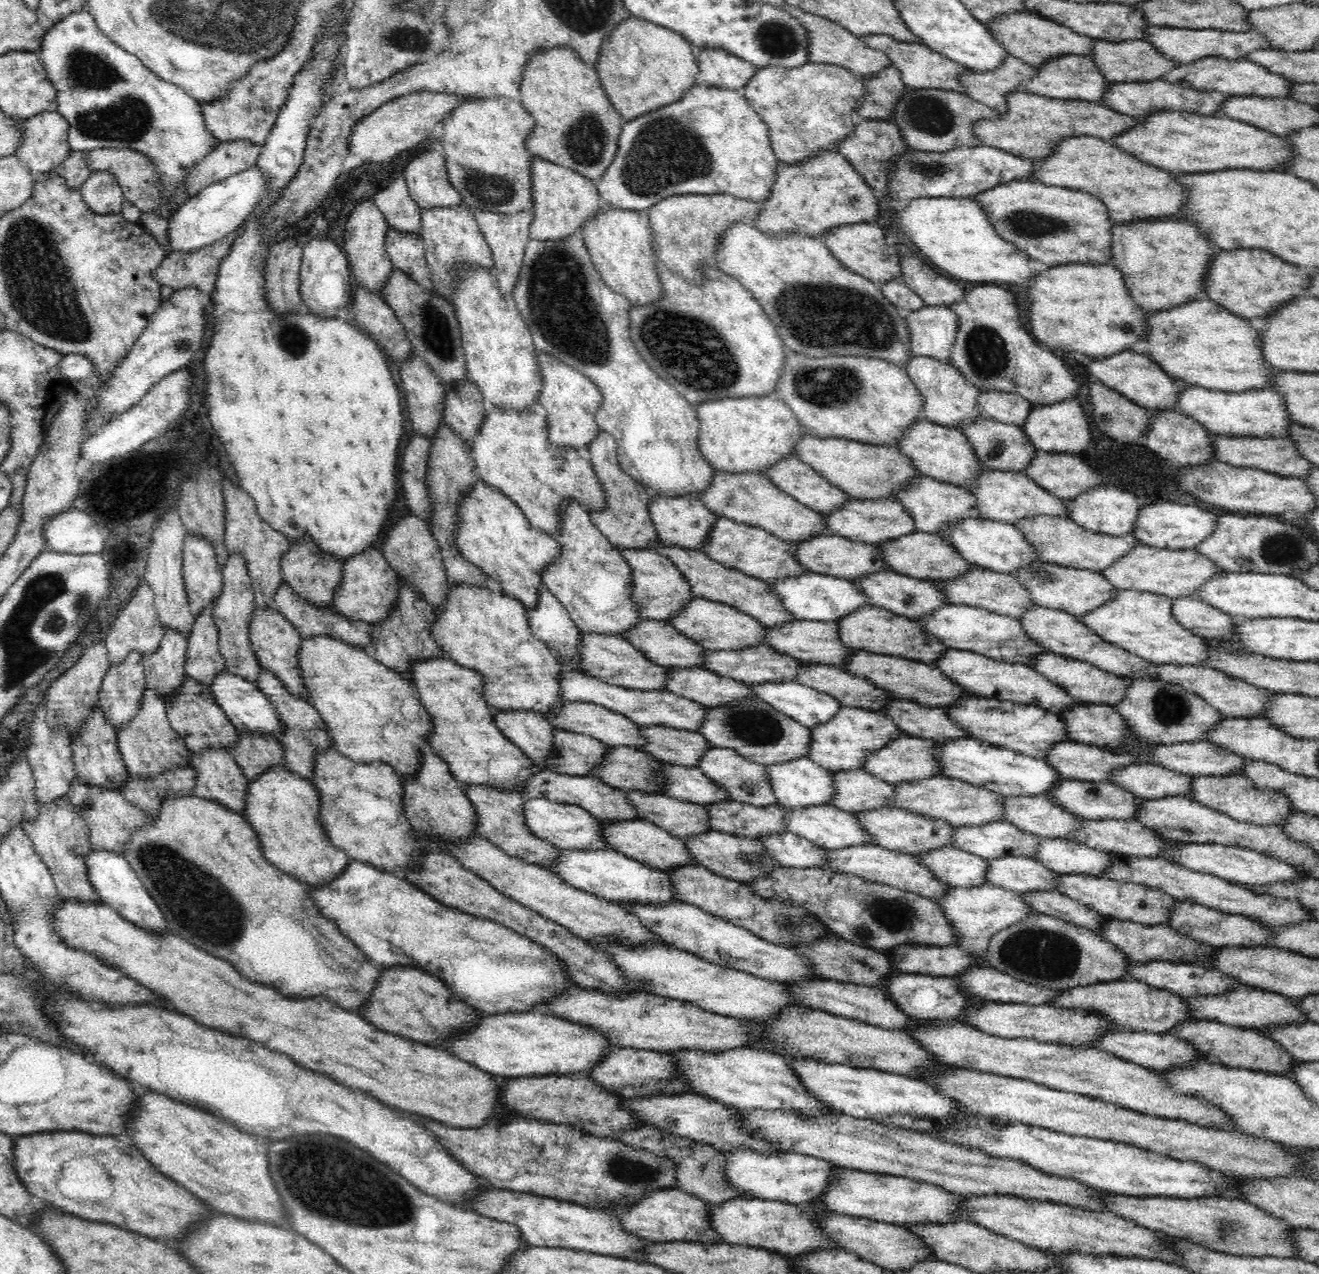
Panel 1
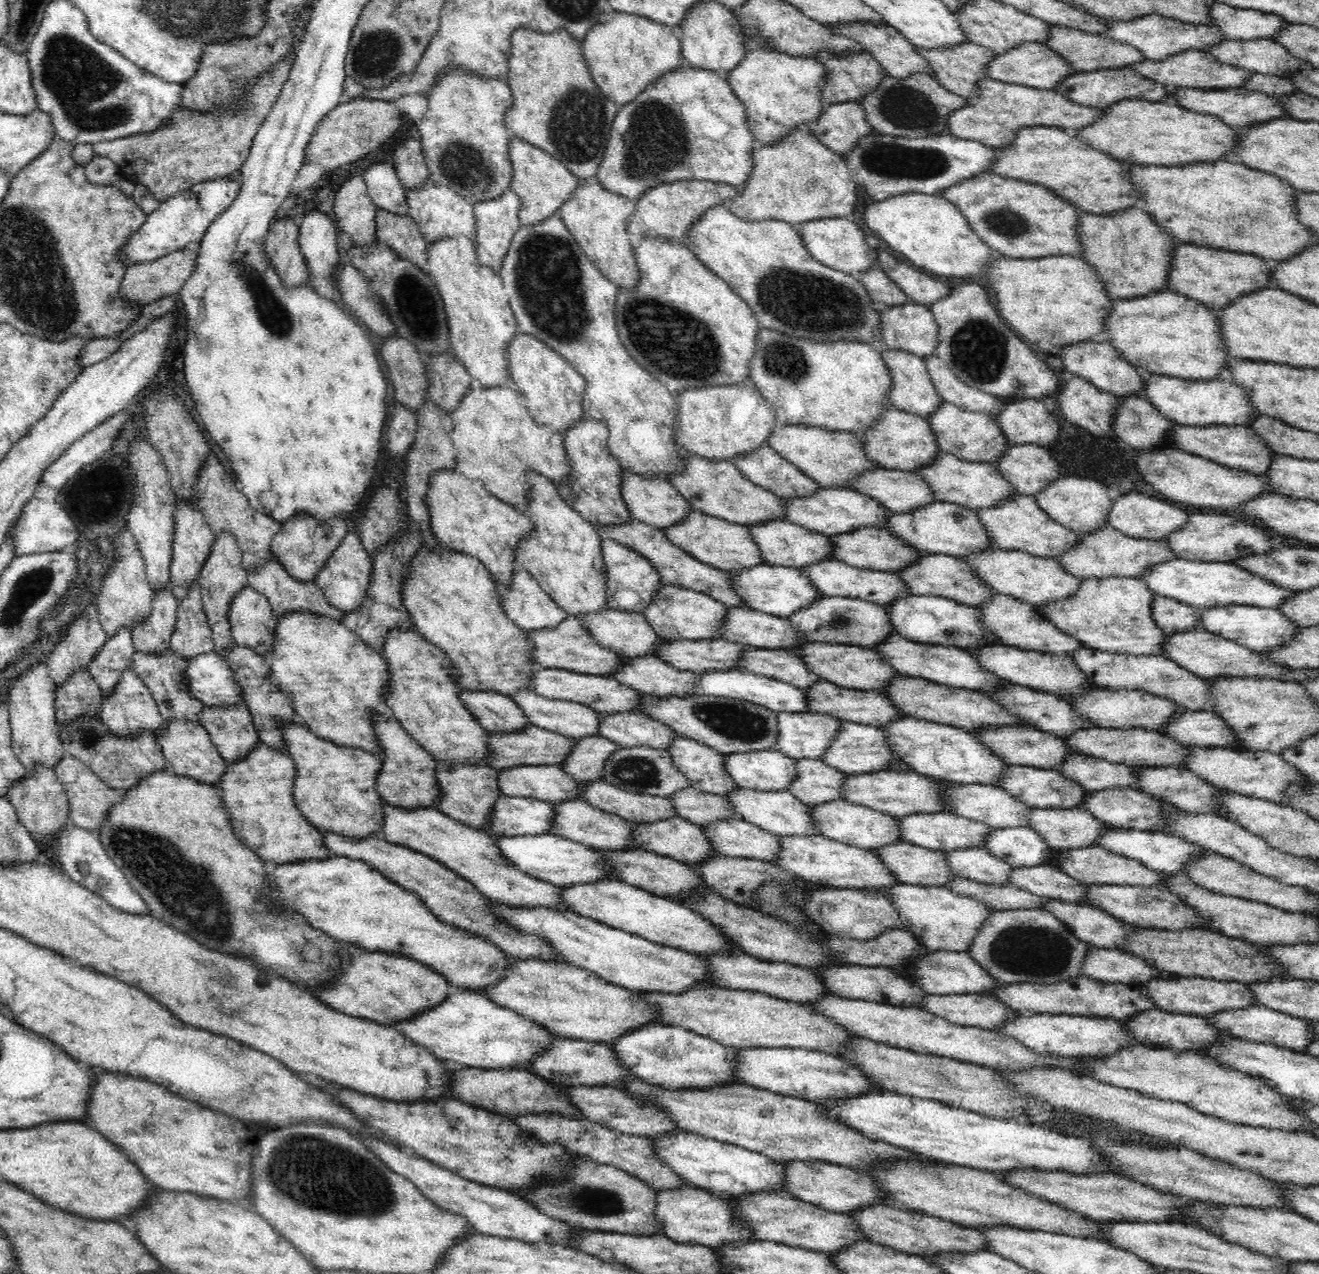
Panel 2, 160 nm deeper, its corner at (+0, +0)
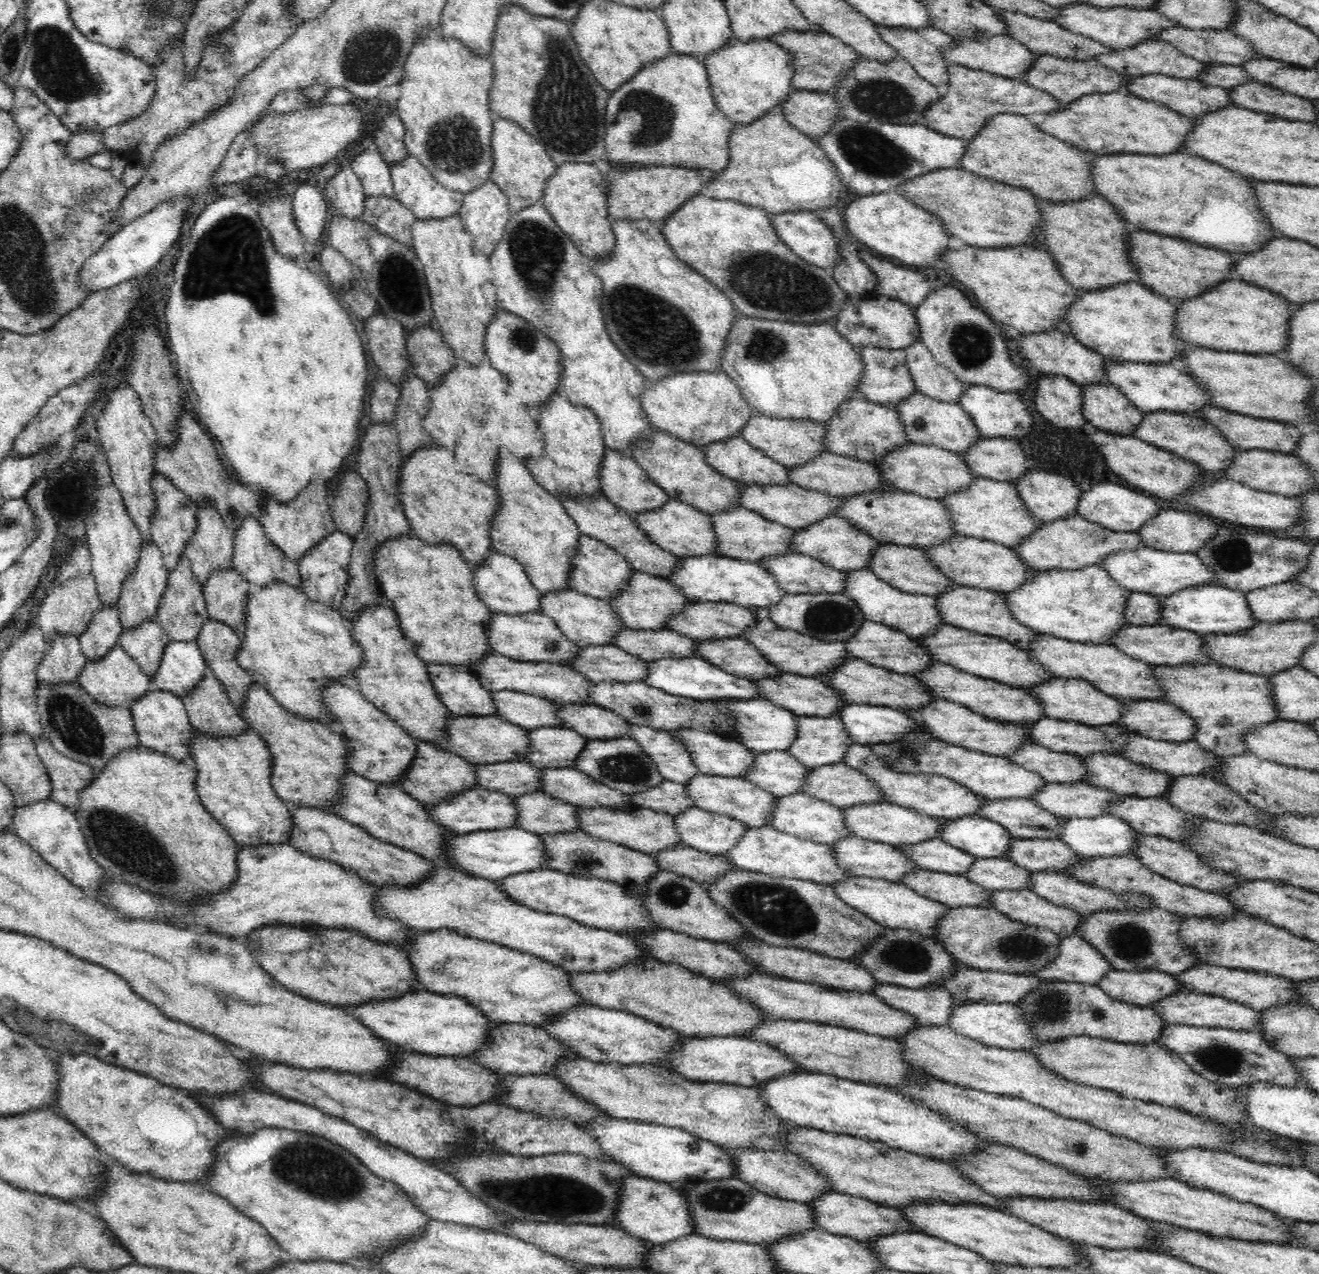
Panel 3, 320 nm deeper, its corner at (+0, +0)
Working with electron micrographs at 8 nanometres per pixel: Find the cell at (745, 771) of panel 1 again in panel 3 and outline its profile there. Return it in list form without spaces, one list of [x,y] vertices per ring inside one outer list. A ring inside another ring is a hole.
[[[632,725],[627,738],[639,742],[640,748],[666,780],[685,785],[700,773],[689,750],[679,740],[673,740],[668,731]]]

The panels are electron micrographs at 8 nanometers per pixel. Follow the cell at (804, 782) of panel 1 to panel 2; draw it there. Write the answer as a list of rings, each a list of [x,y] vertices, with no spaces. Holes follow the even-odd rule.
[[[776,749],[723,755],[725,769],[737,786],[786,791],[795,779],[796,763]]]

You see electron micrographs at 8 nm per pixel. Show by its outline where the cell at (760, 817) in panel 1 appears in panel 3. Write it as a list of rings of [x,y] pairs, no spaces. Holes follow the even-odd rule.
[[[664,779],[660,784],[634,794],[626,794],[638,807],[674,816],[691,807],[692,799],[685,794],[685,785]]]

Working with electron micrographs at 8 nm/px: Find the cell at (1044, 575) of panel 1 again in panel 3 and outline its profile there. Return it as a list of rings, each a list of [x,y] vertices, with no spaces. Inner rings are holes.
[[[952,535],[943,543],[924,547],[923,551],[933,564],[935,564],[950,580],[953,580],[955,584],[1000,592],[1002,594],[1008,594],[1011,590],[1017,589],[1040,571],[1038,568],[1033,568],[1033,566],[1026,566],[1025,562],[1023,562],[1010,547],[971,536]]]

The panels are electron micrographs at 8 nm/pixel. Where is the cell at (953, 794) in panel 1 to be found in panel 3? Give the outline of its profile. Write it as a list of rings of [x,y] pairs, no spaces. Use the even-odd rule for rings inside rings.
[[[843,762],[810,769],[801,792],[842,808],[885,802],[871,778]]]

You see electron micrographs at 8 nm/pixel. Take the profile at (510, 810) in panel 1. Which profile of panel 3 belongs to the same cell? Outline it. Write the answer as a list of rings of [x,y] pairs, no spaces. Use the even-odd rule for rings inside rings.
[[[416,738],[413,741],[416,743],[416,756],[413,758],[405,777],[399,782],[399,786],[412,798],[418,799],[425,805],[433,805],[470,787],[480,787],[474,764],[453,752],[442,750],[432,743]]]

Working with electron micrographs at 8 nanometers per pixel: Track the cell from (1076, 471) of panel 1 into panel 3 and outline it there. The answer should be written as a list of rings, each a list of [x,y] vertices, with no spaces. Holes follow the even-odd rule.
[[[982,437],[958,455],[974,474],[994,481],[1010,482],[1030,471],[1024,450],[1014,439]]]

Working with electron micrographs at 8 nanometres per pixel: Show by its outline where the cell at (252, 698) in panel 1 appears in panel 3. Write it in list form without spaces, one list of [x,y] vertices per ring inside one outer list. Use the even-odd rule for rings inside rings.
[[[171,640],[156,672],[149,678],[152,689],[184,697],[203,679],[207,664],[196,642]]]

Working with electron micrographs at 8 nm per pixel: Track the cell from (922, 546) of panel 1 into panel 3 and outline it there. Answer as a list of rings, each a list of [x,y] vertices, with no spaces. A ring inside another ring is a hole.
[[[836,516],[818,520],[816,524],[810,524],[801,529],[793,529],[791,539],[791,550],[794,553],[805,554],[806,556],[818,559],[836,570],[853,571],[856,569],[867,569],[869,558],[881,545],[869,534],[862,532],[857,526]]]

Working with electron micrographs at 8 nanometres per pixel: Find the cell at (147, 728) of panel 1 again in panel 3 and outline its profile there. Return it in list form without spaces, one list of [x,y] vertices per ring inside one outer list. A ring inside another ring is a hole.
[[[114,646],[101,659],[92,661],[86,659],[85,669],[79,676],[80,684],[86,692],[102,705],[108,707],[126,707],[131,710],[133,702],[152,690],[150,679],[144,673],[140,665],[122,649],[122,646]]]

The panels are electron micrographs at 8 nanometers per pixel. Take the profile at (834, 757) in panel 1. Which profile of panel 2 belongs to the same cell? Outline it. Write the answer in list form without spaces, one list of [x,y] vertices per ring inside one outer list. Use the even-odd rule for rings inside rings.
[[[821,712],[776,713],[778,736],[772,749],[794,759],[821,760],[842,722],[841,718]]]

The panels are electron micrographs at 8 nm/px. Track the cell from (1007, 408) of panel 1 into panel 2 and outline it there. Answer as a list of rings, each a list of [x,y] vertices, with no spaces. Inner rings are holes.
[[[930,355],[923,359],[928,368],[930,381],[934,383],[938,396],[944,401],[964,410],[982,412],[990,416],[1000,414],[1004,410],[1007,400],[964,384],[938,355]]]

